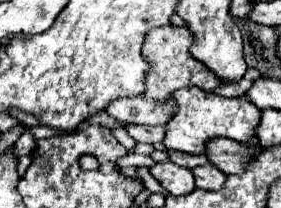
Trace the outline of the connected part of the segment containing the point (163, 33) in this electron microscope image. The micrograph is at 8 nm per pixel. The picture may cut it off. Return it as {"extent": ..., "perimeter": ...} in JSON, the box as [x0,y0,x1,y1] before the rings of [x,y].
{"extent":[105,26,221,124],"perimeter":[[[163,26],[153,28],[147,32],[141,54],[145,62],[151,66],[147,78],[145,78],[145,94],[139,94],[135,98],[119,98],[105,106],[105,112],[113,116],[121,124],[165,124],[175,112],[175,102],[171,98],[171,92],[183,88],[183,86],[201,86],[203,90],[213,90],[221,84],[221,80],[201,62],[197,62],[189,54],[191,46],[191,34],[185,26]]]}

